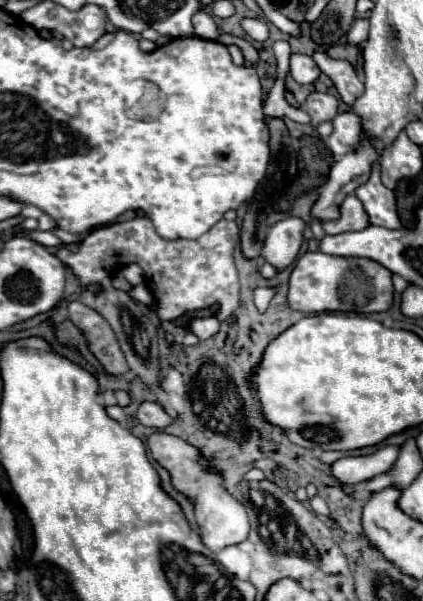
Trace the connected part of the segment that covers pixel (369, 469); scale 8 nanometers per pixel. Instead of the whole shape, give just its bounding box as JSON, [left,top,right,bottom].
[334,446,398,484]

